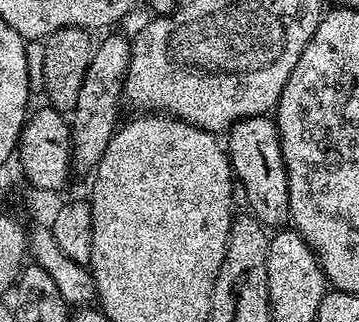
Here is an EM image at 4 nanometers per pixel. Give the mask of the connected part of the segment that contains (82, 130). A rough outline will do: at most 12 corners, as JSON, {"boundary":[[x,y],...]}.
{"boundary":[[128,39],[98,43],[71,113],[71,164],[96,169],[119,127]]}

